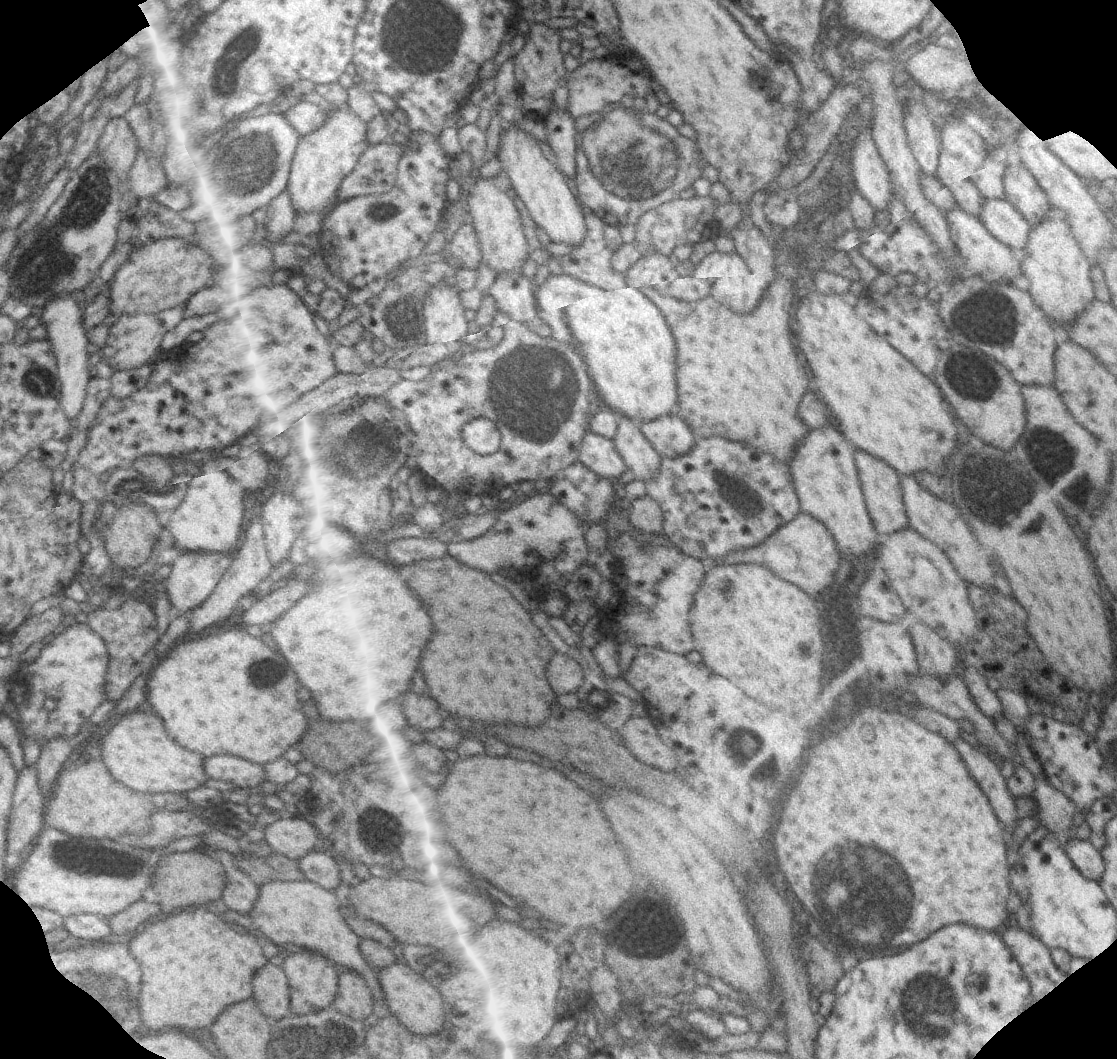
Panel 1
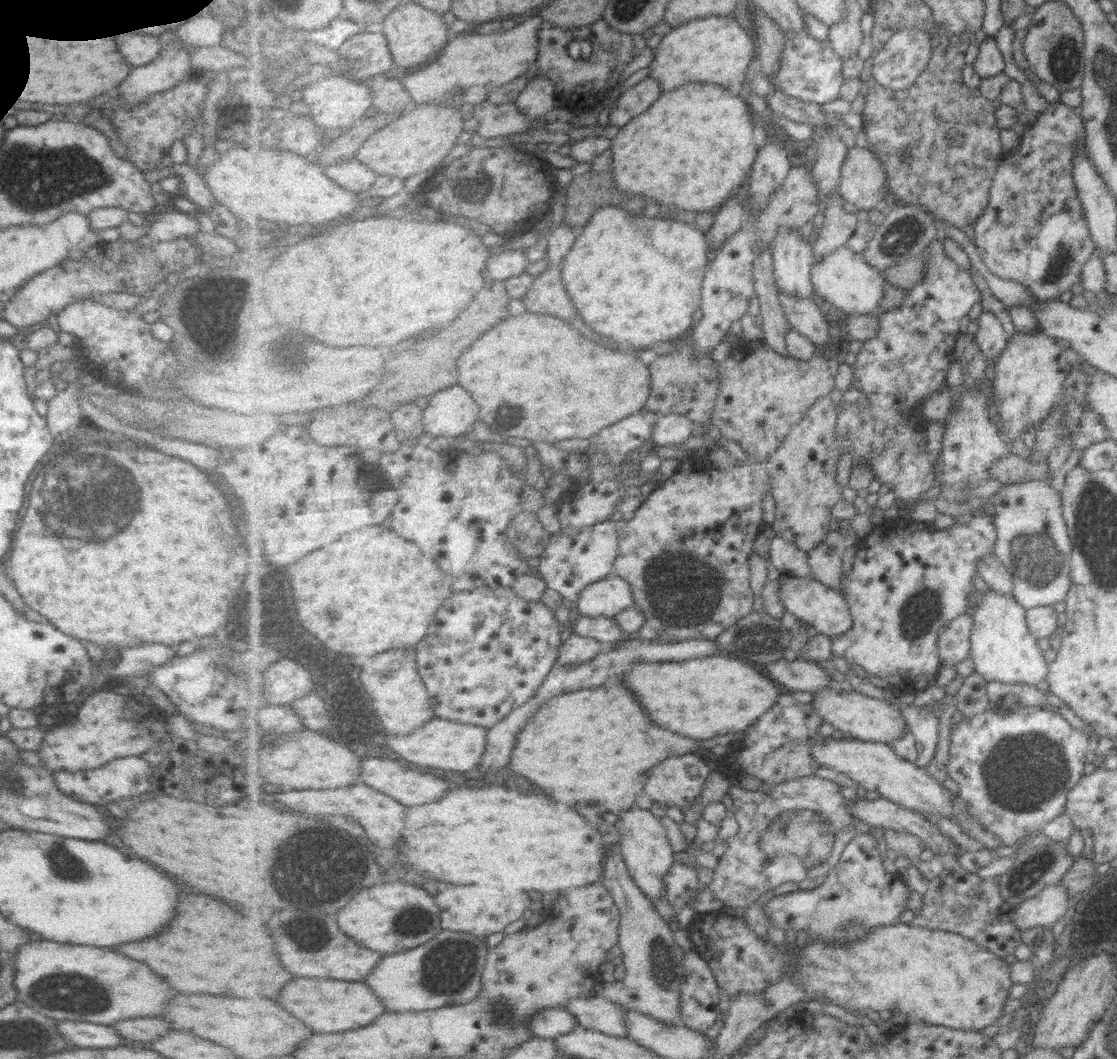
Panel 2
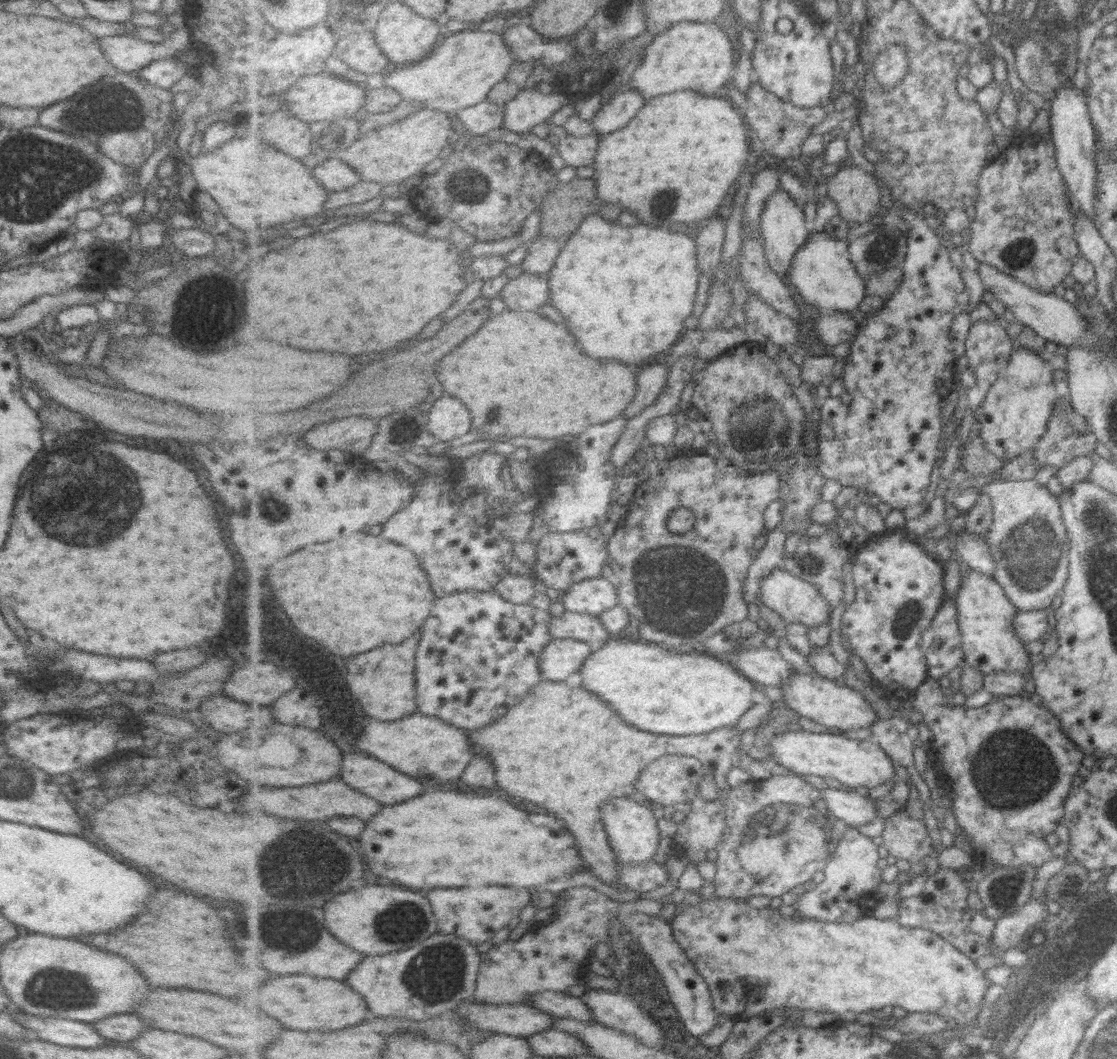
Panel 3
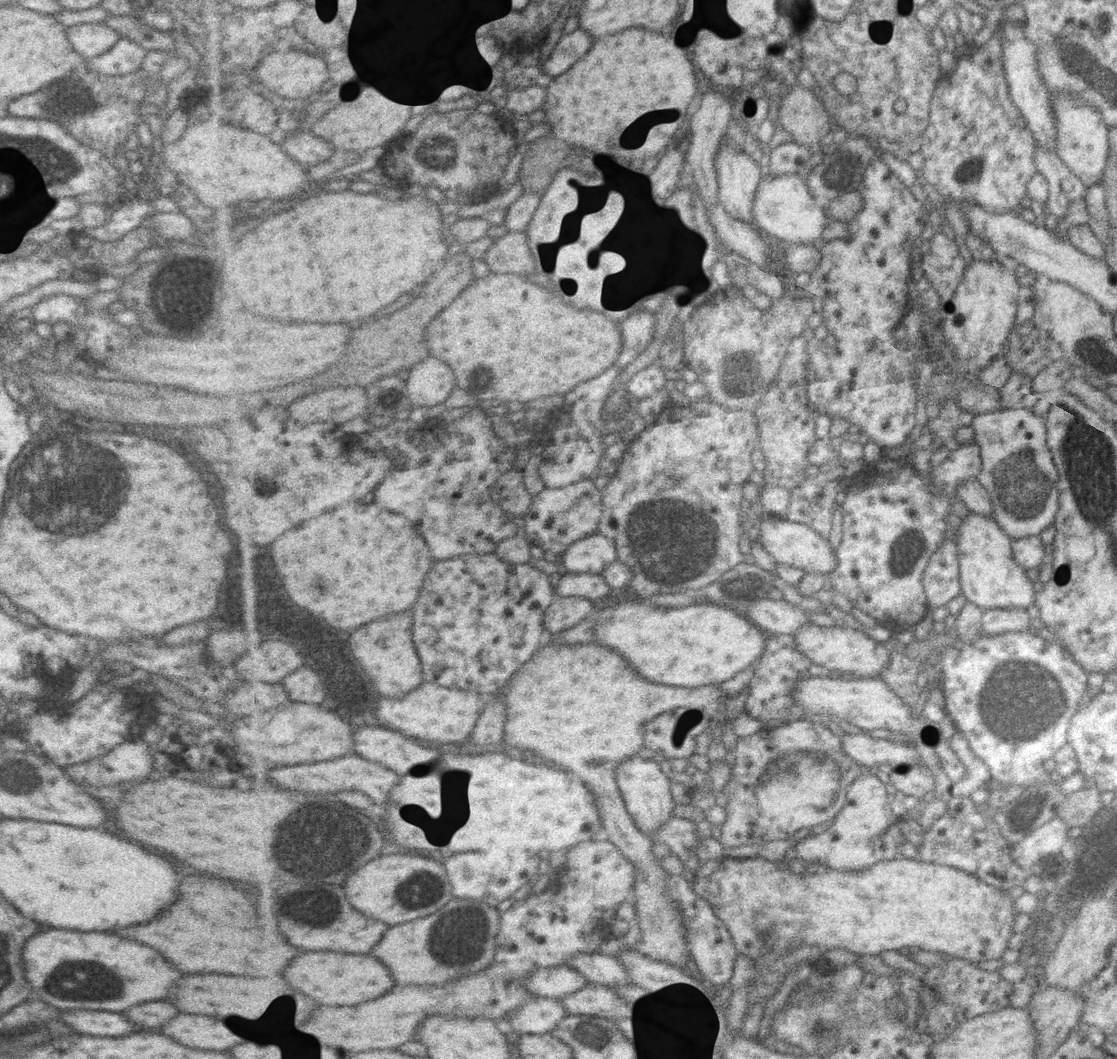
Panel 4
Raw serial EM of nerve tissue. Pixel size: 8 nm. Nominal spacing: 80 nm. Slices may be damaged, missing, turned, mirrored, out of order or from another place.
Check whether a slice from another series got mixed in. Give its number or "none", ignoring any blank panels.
none

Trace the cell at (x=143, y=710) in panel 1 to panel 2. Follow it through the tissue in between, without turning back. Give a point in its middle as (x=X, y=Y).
(x=715, y=49)

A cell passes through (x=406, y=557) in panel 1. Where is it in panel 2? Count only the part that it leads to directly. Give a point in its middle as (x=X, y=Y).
(x=678, y=380)

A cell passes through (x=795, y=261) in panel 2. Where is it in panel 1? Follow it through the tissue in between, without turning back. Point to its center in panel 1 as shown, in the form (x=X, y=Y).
(x=193, y=576)

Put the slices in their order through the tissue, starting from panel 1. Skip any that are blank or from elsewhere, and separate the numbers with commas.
1, 3, 4, 2

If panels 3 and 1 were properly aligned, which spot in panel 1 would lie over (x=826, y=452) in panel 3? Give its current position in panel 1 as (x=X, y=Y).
(x=308, y=381)

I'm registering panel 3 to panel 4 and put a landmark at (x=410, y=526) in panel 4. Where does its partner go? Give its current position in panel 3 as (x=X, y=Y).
(x=420, y=558)

